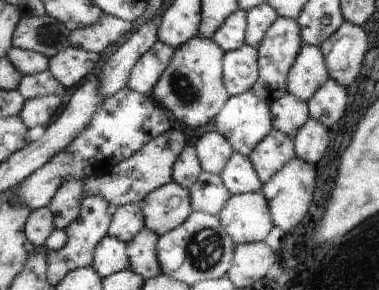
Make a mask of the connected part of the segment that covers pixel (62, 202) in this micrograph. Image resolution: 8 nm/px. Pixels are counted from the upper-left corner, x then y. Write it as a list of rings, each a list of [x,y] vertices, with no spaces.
[[[87,179],[65,183],[49,205],[57,217],[58,234],[63,234],[63,231],[80,217],[86,198]]]

